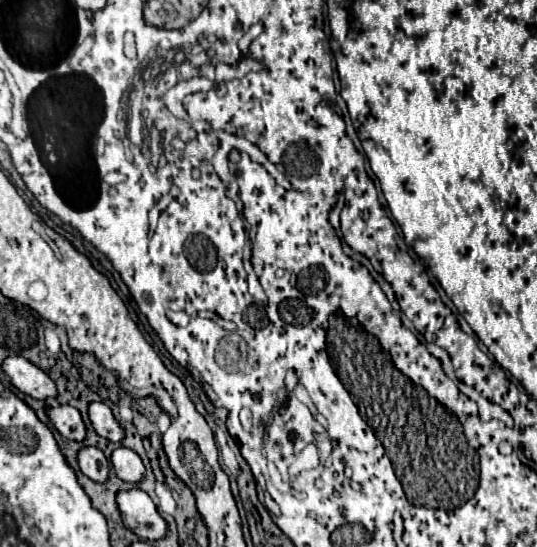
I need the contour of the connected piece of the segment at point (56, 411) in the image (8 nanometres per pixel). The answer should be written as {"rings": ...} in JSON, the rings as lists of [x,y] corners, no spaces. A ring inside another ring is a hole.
{"rings":[[[47,405],[45,413],[51,421],[51,425],[65,437],[73,441],[85,439],[85,425],[81,419],[81,413],[71,405]]]}

